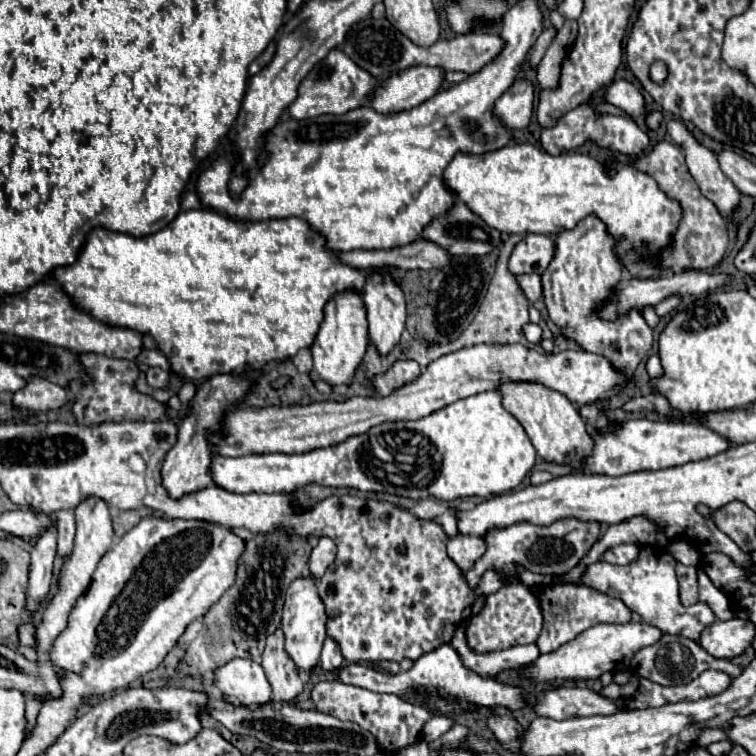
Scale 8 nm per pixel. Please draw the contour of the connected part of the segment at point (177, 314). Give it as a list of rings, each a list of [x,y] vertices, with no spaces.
[[[185,210],[179,212],[177,218],[163,230],[149,234],[149,236],[129,236],[129,234],[121,234],[121,232],[113,232],[107,228],[93,228],[89,230],[83,248],[79,250],[79,256],[73,264],[69,266],[59,266],[53,270],[51,278],[61,286],[61,290],[71,298],[73,306],[85,314],[89,314],[91,318],[109,324],[109,326],[117,326],[117,328],[129,328],[135,330],[139,334],[151,334],[153,340],[157,342],[157,348],[169,358],[171,370],[179,376],[187,376],[189,380],[195,380],[197,384],[221,374],[221,372],[259,372],[267,362],[271,360],[285,360],[285,358],[293,358],[297,354],[299,348],[309,348],[315,340],[315,334],[319,330],[319,324],[323,322],[323,306],[329,300],[329,296],[333,296],[335,292],[343,292],[343,290],[363,290],[365,278],[367,278],[367,270],[355,270],[349,268],[345,264],[339,262],[337,254],[325,248],[325,240],[313,232],[309,228],[309,224],[305,220],[299,218],[281,218],[281,220],[259,220],[259,222],[243,222],[243,220],[233,220],[233,218],[225,218],[219,216],[219,212],[215,210]]]

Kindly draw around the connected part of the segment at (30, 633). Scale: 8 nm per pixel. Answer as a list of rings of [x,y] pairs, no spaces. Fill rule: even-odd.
[[[25,622],[25,624],[21,624],[19,626],[19,630],[17,630],[17,638],[19,638],[19,644],[21,646],[27,646],[27,648],[35,648],[37,646],[37,632],[35,632],[37,628],[35,628],[35,622]]]

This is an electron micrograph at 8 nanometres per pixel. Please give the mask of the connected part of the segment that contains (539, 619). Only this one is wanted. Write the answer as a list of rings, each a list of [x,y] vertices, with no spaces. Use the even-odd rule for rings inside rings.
[[[513,580],[505,584],[499,592],[485,598],[483,608],[465,620],[465,638],[467,646],[477,654],[507,650],[517,644],[531,644],[537,640],[543,626],[543,614],[539,612],[539,600],[535,600],[535,588],[527,588]]]

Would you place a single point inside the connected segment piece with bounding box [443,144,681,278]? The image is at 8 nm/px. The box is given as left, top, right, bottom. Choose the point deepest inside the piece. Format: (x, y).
(517, 189)

